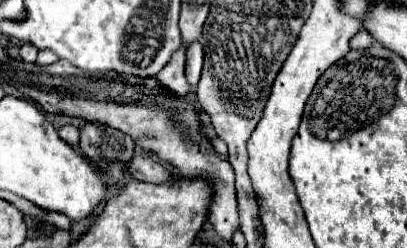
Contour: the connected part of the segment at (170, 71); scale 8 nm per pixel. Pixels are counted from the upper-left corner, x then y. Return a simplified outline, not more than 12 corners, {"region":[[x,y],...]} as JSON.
{"region":[[185,47],[157,75],[171,95],[189,93],[185,79]]}

